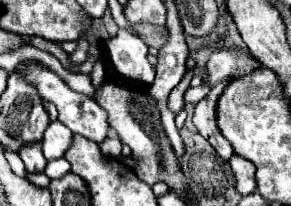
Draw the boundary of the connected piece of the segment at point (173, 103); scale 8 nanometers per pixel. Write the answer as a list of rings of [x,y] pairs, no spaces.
[[[186,75],[174,89],[172,89],[172,93],[170,93],[170,97],[168,97],[168,109],[174,113],[174,115],[178,115],[180,111],[182,111],[182,107],[184,107],[184,99],[182,99],[182,95],[184,95],[184,91],[190,87],[190,75]]]

